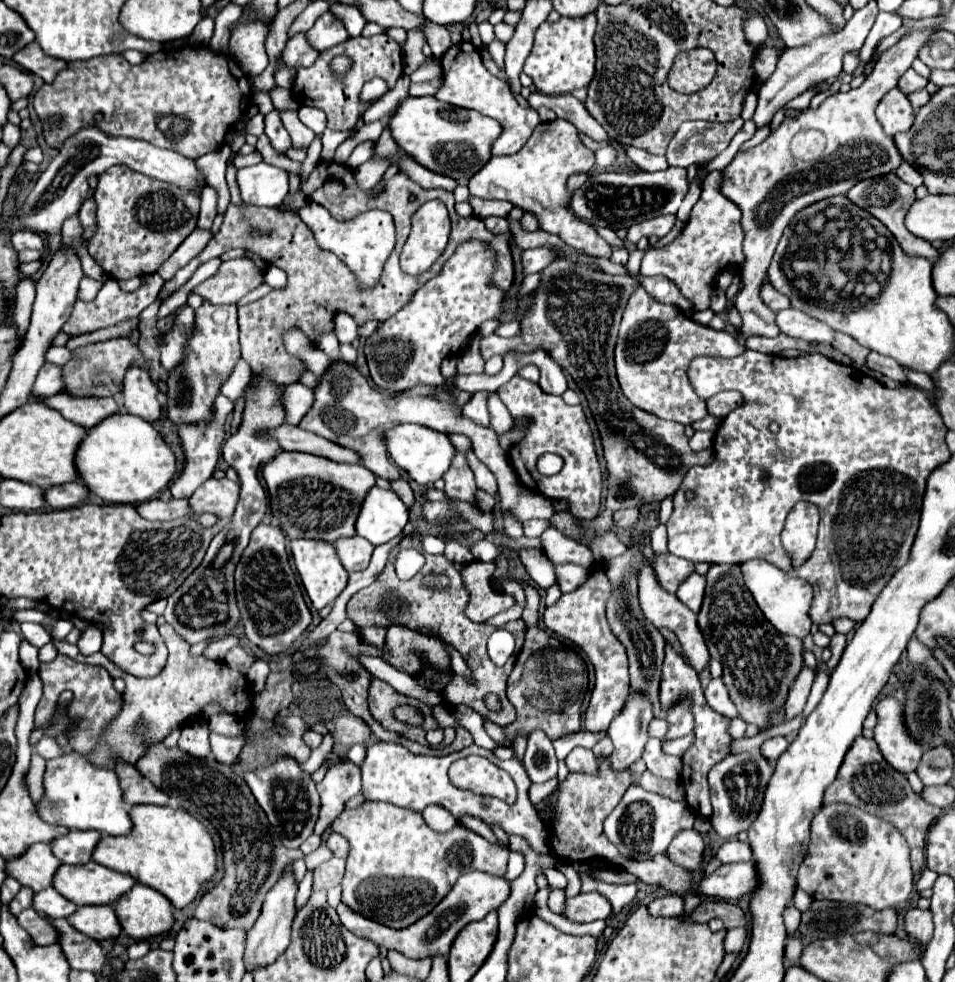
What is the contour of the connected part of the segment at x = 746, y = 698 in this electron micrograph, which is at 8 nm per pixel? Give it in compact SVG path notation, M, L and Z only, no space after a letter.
M731 564L709 568L697 624L711 658L723 664L723 682L729 688L729 696L737 706L739 716L745 722L759 726L759 732L769 730L771 714L785 706L789 690L803 668L803 640L785 636L767 622L747 590L739 566Z

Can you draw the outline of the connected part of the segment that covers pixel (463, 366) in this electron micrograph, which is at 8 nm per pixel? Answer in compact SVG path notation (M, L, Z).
M475 332L473 336L469 336L465 340L465 346L461 348L461 352L457 356L457 374L482 373L484 371L485 360L481 358L481 352L479 352L479 340L481 340L479 332Z

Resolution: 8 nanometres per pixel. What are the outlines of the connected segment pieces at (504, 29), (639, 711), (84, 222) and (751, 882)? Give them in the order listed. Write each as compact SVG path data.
M497 24L495 26L495 40L499 40L499 42L503 42L503 44L507 44L509 40L511 40L511 36L513 36L513 32L515 32L515 28L513 26L507 26L507 24Z
M629 690L629 698L623 706L623 710L619 712L617 718L613 718L613 722L609 724L609 738L613 740L613 754L611 754L611 762L613 762L613 768L615 770L623 770L625 766L631 766L635 760L641 758L643 754L643 748L649 740L649 734L647 734L647 728L649 728L649 722L653 720L653 706L649 702L649 696L647 692L639 692L639 690Z
M93 198L83 202L83 206L79 210L79 222L83 226L83 240L87 244L89 238L95 234L95 228L97 228L97 222L95 222L95 200Z
M753 862L723 864L713 874L701 878L695 886L695 894L717 900L739 900L757 888L757 870Z

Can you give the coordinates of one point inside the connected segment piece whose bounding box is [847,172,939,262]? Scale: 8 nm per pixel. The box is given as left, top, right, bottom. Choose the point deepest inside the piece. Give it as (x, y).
(888, 198)

